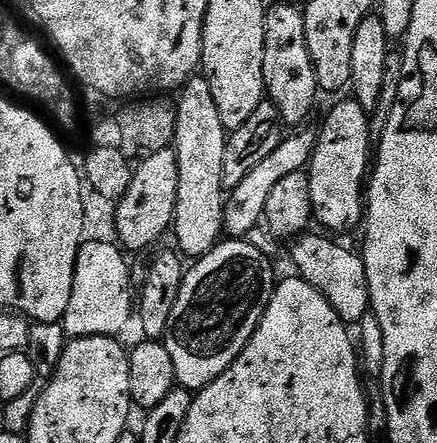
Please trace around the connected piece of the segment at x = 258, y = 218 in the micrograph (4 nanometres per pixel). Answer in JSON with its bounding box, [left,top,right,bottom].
[224,128,318,239]

